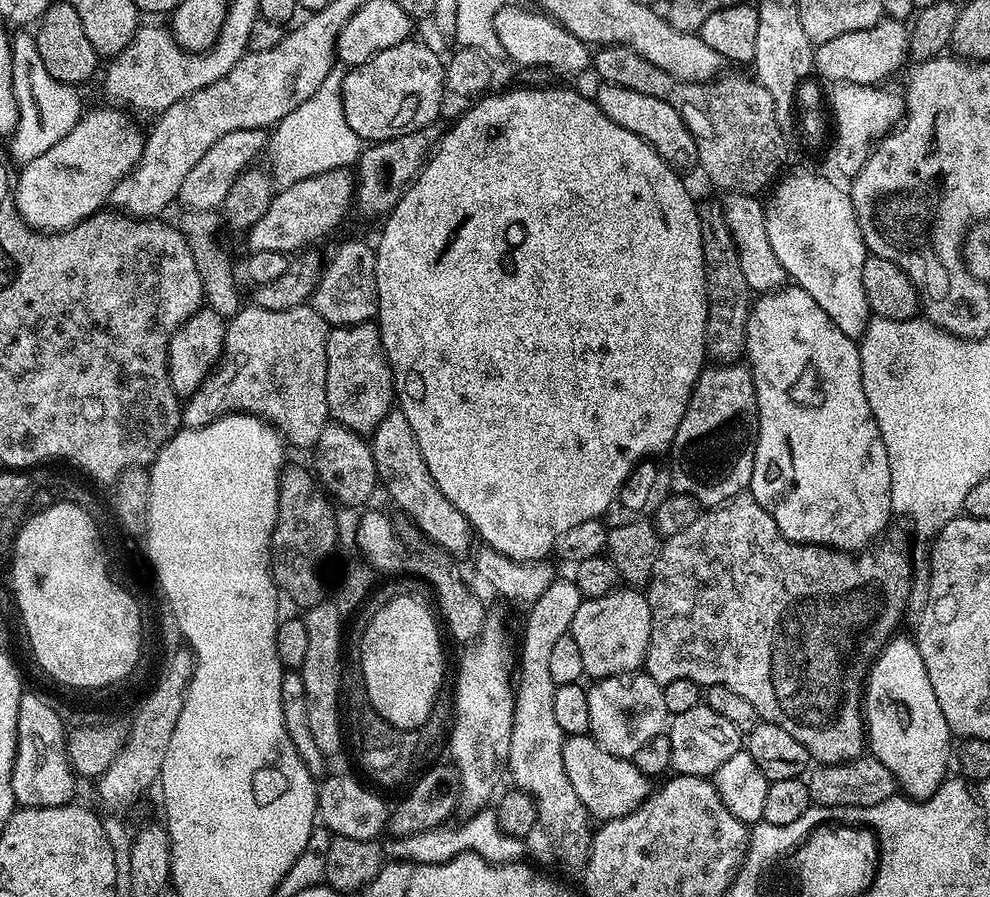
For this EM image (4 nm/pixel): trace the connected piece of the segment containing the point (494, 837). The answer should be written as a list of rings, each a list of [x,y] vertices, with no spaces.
[[[483,808],[476,813],[471,813],[466,819],[465,824],[460,826],[441,826],[432,828],[429,831],[422,831],[414,835],[406,836],[392,836],[392,846],[382,846],[385,855],[396,862],[407,862],[413,864],[441,864],[444,861],[450,861],[462,853],[474,852],[479,854],[484,860],[492,860],[495,858],[497,861],[504,862],[509,859],[508,856],[512,852],[512,847],[517,846],[518,840],[512,836],[508,836],[502,831],[499,826],[498,818],[495,811],[488,808]]]

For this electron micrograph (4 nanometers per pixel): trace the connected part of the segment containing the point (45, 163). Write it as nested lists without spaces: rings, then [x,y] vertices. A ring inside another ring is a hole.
[[[107,107],[85,111],[66,138],[54,142],[46,154],[38,154],[19,169],[20,177],[14,180],[16,209],[29,228],[64,232],[95,216],[111,201],[118,182],[140,161],[146,139],[142,128],[140,132],[139,126],[127,124],[115,107]]]

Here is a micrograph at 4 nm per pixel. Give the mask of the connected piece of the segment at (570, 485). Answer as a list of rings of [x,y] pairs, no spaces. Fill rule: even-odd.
[[[512,88],[512,89],[510,89],[510,90],[509,90],[509,92],[496,92],[496,93],[495,93],[495,92],[496,92],[496,91],[493,91],[493,92],[492,92],[492,93],[491,93],[491,94],[485,94],[485,95],[483,95],[483,96],[481,96],[481,97],[479,97],[479,99],[477,99],[477,100],[476,100],[476,101],[475,101],[475,103],[473,103],[473,104],[472,104],[472,105],[471,105],[471,106],[468,106],[468,107],[472,107],[472,106],[473,106],[473,108],[468,108],[468,109],[466,109],[466,110],[465,110],[465,112],[464,112],[464,113],[462,113],[462,114],[461,114],[461,116],[460,116],[460,117],[458,117],[458,118],[457,118],[457,120],[456,120],[456,121],[454,121],[454,122],[453,122],[453,124],[452,124],[452,128],[451,128],[451,124],[450,124],[450,127],[449,127],[449,128],[448,128],[448,129],[447,129],[447,131],[445,131],[445,133],[444,133],[444,135],[443,135],[443,136],[441,136],[441,137],[440,137],[440,143],[439,143],[439,144],[437,144],[437,145],[436,145],[436,147],[435,147],[435,149],[434,149],[434,151],[433,151],[433,152],[432,152],[432,153],[431,153],[431,155],[429,155],[429,157],[428,157],[428,161],[426,161],[426,163],[424,163],[424,166],[423,166],[423,168],[421,168],[421,170],[420,170],[420,173],[418,173],[418,175],[416,175],[416,179],[415,179],[415,180],[413,180],[413,181],[412,181],[412,183],[411,183],[411,184],[409,184],[409,185],[408,185],[408,187],[407,187],[407,188],[405,188],[405,190],[404,190],[404,192],[403,192],[403,194],[402,194],[402,195],[401,195],[401,196],[400,196],[400,200],[399,200],[399,201],[398,201],[398,202],[397,202],[397,204],[395,204],[395,206],[393,206],[393,207],[392,207],[392,211],[391,211],[391,212],[389,212],[389,213],[388,213],[388,215],[387,215],[387,217],[386,217],[386,219],[385,219],[385,220],[384,220],[384,221],[383,221],[383,224],[384,224],[384,223],[385,223],[385,224],[384,224],[384,229],[382,229],[382,230],[381,230],[381,232],[380,232],[380,241],[378,241],[378,242],[377,242],[377,241],[375,241],[375,244],[374,244],[374,247],[375,247],[375,250],[376,250],[376,315],[375,315],[375,317],[374,317],[374,320],[375,320],[375,323],[376,323],[376,324],[377,324],[377,325],[378,325],[378,327],[379,327],[379,329],[380,329],[380,337],[381,337],[381,338],[382,338],[382,346],[383,346],[383,347],[384,347],[384,353],[385,353],[385,354],[386,354],[386,358],[387,358],[387,359],[388,359],[388,365],[389,365],[389,366],[390,366],[390,370],[391,370],[391,371],[392,371],[392,386],[393,386],[393,389],[394,389],[394,400],[395,400],[395,403],[396,403],[396,404],[397,404],[397,405],[398,405],[398,411],[399,411],[399,412],[401,412],[401,413],[402,413],[402,414],[406,414],[406,422],[410,422],[410,430],[414,430],[414,438],[415,438],[415,439],[416,439],[416,441],[417,441],[417,442],[418,442],[418,450],[419,450],[419,451],[420,451],[420,453],[421,453],[421,454],[422,454],[422,458],[423,458],[423,459],[424,459],[424,461],[425,461],[425,462],[426,462],[426,470],[430,470],[430,478],[434,478],[434,482],[435,482],[435,483],[436,483],[436,485],[437,485],[437,486],[438,486],[438,490],[442,490],[442,494],[446,494],[446,498],[448,498],[448,499],[449,499],[449,500],[450,500],[450,502],[452,502],[452,503],[453,503],[453,504],[454,504],[454,506],[455,506],[455,507],[456,507],[456,508],[457,508],[457,510],[459,510],[459,511],[460,511],[460,513],[461,513],[461,514],[462,514],[462,515],[464,515],[464,517],[465,517],[465,518],[466,518],[466,522],[467,522],[467,523],[468,523],[468,525],[470,525],[470,526],[471,526],[471,527],[472,527],[472,530],[473,530],[473,533],[475,533],[475,535],[476,535],[476,536],[477,536],[477,537],[479,537],[479,539],[480,539],[480,536],[481,536],[481,538],[482,538],[482,539],[484,539],[484,540],[481,540],[481,541],[483,541],[483,543],[484,543],[484,544],[485,544],[485,545],[487,545],[487,547],[490,547],[490,548],[492,548],[492,549],[494,549],[494,550],[495,550],[495,551],[496,551],[496,552],[497,552],[497,553],[498,553],[498,554],[502,554],[502,555],[503,555],[503,556],[505,556],[505,557],[506,557],[506,558],[510,558],[510,559],[511,559],[511,560],[518,560],[518,561],[521,561],[521,562],[535,562],[535,561],[537,561],[537,560],[542,560],[542,559],[545,559],[545,558],[548,558],[548,557],[551,557],[551,556],[552,556],[552,555],[553,555],[553,552],[554,552],[554,549],[555,549],[555,548],[556,548],[556,547],[557,547],[557,544],[558,544],[558,542],[559,542],[559,539],[560,539],[560,538],[562,538],[562,534],[564,534],[564,533],[566,533],[566,530],[569,530],[569,529],[573,529],[573,527],[574,527],[574,526],[577,526],[577,524],[578,524],[578,523],[580,523],[580,522],[590,522],[590,521],[591,521],[591,520],[598,520],[598,519],[601,519],[601,517],[603,517],[603,516],[604,516],[604,515],[605,515],[605,514],[604,514],[604,513],[603,513],[603,512],[604,512],[604,511],[606,511],[606,510],[607,510],[607,508],[608,508],[608,507],[610,507],[610,506],[611,506],[611,504],[614,504],[614,501],[615,501],[615,500],[616,500],[616,499],[617,499],[617,496],[618,496],[618,493],[619,493],[619,491],[620,491],[620,488],[621,488],[621,487],[622,487],[622,485],[624,485],[624,479],[625,479],[625,478],[626,478],[626,477],[627,477],[627,476],[628,476],[628,475],[630,475],[630,473],[632,473],[632,472],[633,472],[633,471],[634,471],[634,469],[635,469],[635,468],[636,468],[636,465],[637,465],[637,464],[639,464],[639,463],[641,463],[641,462],[644,462],[644,461],[647,461],[647,460],[648,460],[648,459],[649,459],[649,458],[656,458],[656,457],[652,457],[652,456],[656,456],[656,455],[658,455],[658,454],[659,454],[659,452],[661,452],[661,454],[664,454],[664,453],[667,453],[667,452],[668,452],[668,451],[669,451],[669,449],[671,449],[671,447],[672,447],[672,443],[673,443],[673,442],[674,442],[674,434],[678,434],[678,426],[679,426],[679,425],[680,425],[680,423],[681,423],[681,422],[682,422],[682,414],[686,414],[686,406],[687,406],[687,405],[688,405],[688,403],[689,403],[689,402],[690,402],[690,398],[691,398],[691,397],[692,397],[692,391],[693,391],[693,390],[694,390],[694,386],[695,386],[695,385],[696,385],[696,383],[697,383],[697,382],[698,382],[698,378],[699,378],[699,377],[700,377],[700,374],[701,374],[701,372],[703,372],[703,371],[704,371],[704,369],[705,369],[705,367],[706,367],[706,353],[705,353],[705,350],[704,350],[704,339],[705,339],[705,338],[706,338],[706,278],[705,278],[705,277],[704,277],[704,259],[703,259],[703,258],[702,258],[702,230],[701,230],[701,229],[700,229],[700,213],[699,213],[699,211],[698,211],[698,204],[697,204],[697,201],[695,201],[695,202],[694,202],[694,201],[692,201],[692,196],[691,196],[691,194],[690,194],[690,193],[688,193],[688,188],[687,188],[687,186],[686,186],[686,185],[684,185],[684,184],[683,184],[683,182],[682,182],[682,181],[680,181],[680,180],[683,180],[683,179],[682,179],[682,176],[681,176],[681,173],[679,173],[679,172],[677,172],[677,171],[676,171],[676,169],[675,169],[675,168],[672,168],[672,167],[670,167],[670,166],[669,166],[669,165],[668,165],[668,164],[667,164],[667,163],[666,163],[666,162],[662,162],[662,158],[658,158],[658,154],[657,154],[657,153],[656,153],[656,151],[654,151],[654,150],[653,150],[653,148],[651,148],[651,147],[650,147],[650,145],[648,145],[648,144],[647,144],[647,143],[646,143],[646,142],[642,142],[642,138],[638,138],[638,134],[630,134],[630,130],[622,130],[622,126],[618,126],[618,122],[610,122],[610,118],[606,118],[606,114],[602,114],[602,110],[601,110],[601,109],[600,109],[600,108],[599,108],[599,106],[598,106],[598,105],[597,105],[597,104],[596,104],[596,102],[595,102],[595,99],[592,99],[592,98],[589,98],[589,97],[588,97],[588,100],[587,100],[587,98],[586,98],[586,97],[584,97],[584,96],[583,96],[583,94],[582,94],[582,93],[580,93],[580,92],[575,92],[575,90],[574,90],[574,89],[572,89],[572,88]]]

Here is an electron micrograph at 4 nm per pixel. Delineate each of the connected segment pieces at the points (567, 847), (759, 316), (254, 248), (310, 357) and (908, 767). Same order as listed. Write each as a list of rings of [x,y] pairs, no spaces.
[[[558,578],[543,592],[542,598],[535,600],[527,609],[524,642],[520,648],[518,646],[518,679],[514,684],[516,705],[506,765],[507,775],[512,775],[511,783],[532,796],[536,803],[537,820],[526,837],[528,852],[533,856],[531,859],[541,869],[557,868],[561,877],[579,877],[583,873],[593,834],[593,829],[588,828],[590,817],[586,806],[582,806],[578,794],[574,794],[574,786],[570,786],[570,778],[566,778],[566,766],[562,762],[562,746],[566,737],[554,719],[557,684],[550,678],[550,649],[556,637],[569,635],[581,599],[575,579]]]
[[[785,286],[777,291],[761,295],[748,309],[744,356],[748,369],[752,371],[754,394],[758,406],[758,422],[760,423],[750,494],[770,514],[770,518],[776,523],[777,530],[787,540],[793,540],[796,544],[818,544],[821,548],[835,548],[838,552],[849,554],[863,553],[865,549],[875,545],[881,539],[879,536],[883,534],[888,519],[893,519],[894,513],[890,498],[890,462],[886,458],[886,446],[882,442],[878,422],[870,410],[870,402],[866,402],[866,390],[862,386],[859,343],[850,339],[846,334],[842,334],[842,330],[838,330],[838,326],[834,326],[834,322],[826,318],[826,310],[822,310],[822,306],[818,306],[818,302],[814,302],[814,298],[806,294],[806,290],[795,286]]]
[[[335,168],[326,174],[296,182],[294,186],[280,188],[273,195],[270,210],[266,210],[266,214],[262,214],[262,218],[248,229],[246,239],[249,249],[252,252],[274,250],[285,254],[307,249],[307,244],[330,235],[343,222],[348,208],[350,212],[353,207],[355,194],[356,177],[348,168]]]
[[[254,303],[241,307],[238,315],[231,317],[227,325],[224,355],[220,363],[202,382],[200,389],[183,401],[183,427],[201,428],[233,414],[256,416],[271,424],[291,447],[293,444],[296,448],[315,449],[322,430],[330,422],[326,402],[326,342],[330,325],[311,306],[266,310]]]
[[[893,635],[872,661],[864,682],[862,711],[866,725],[866,744],[871,755],[876,756],[878,762],[882,762],[886,770],[890,770],[890,774],[894,774],[899,791],[905,797],[919,802],[929,800],[949,775],[948,760],[950,764],[950,757],[954,752],[954,737],[946,726],[946,718],[942,718],[938,698],[934,698],[934,686],[930,686],[930,677],[926,674],[922,654],[918,654],[915,639],[908,637],[907,640],[900,635]]]

